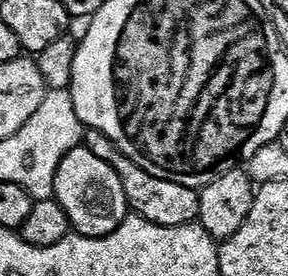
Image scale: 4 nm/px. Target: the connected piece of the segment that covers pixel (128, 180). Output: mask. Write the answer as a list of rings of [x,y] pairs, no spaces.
[[[96,129],[86,130],[85,145],[86,148],[93,151],[93,155],[105,159],[105,163],[109,163],[109,167],[113,167],[113,171],[117,171],[117,175],[125,187],[128,206],[138,216],[165,227],[177,227],[198,222],[200,190],[190,189],[181,183],[173,183],[169,179],[157,179],[157,175],[149,175],[149,171],[137,167],[137,163],[133,163],[133,159],[125,156],[110,139],[101,135],[101,131]]]

